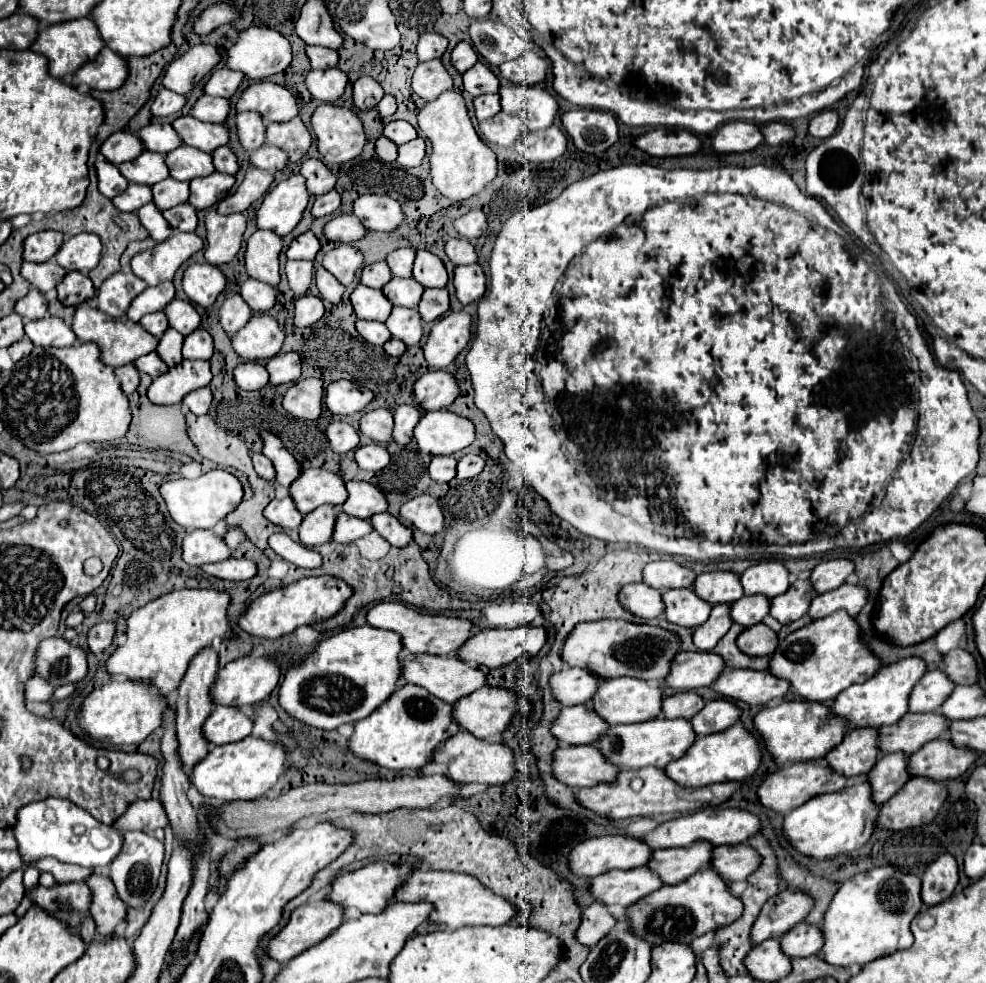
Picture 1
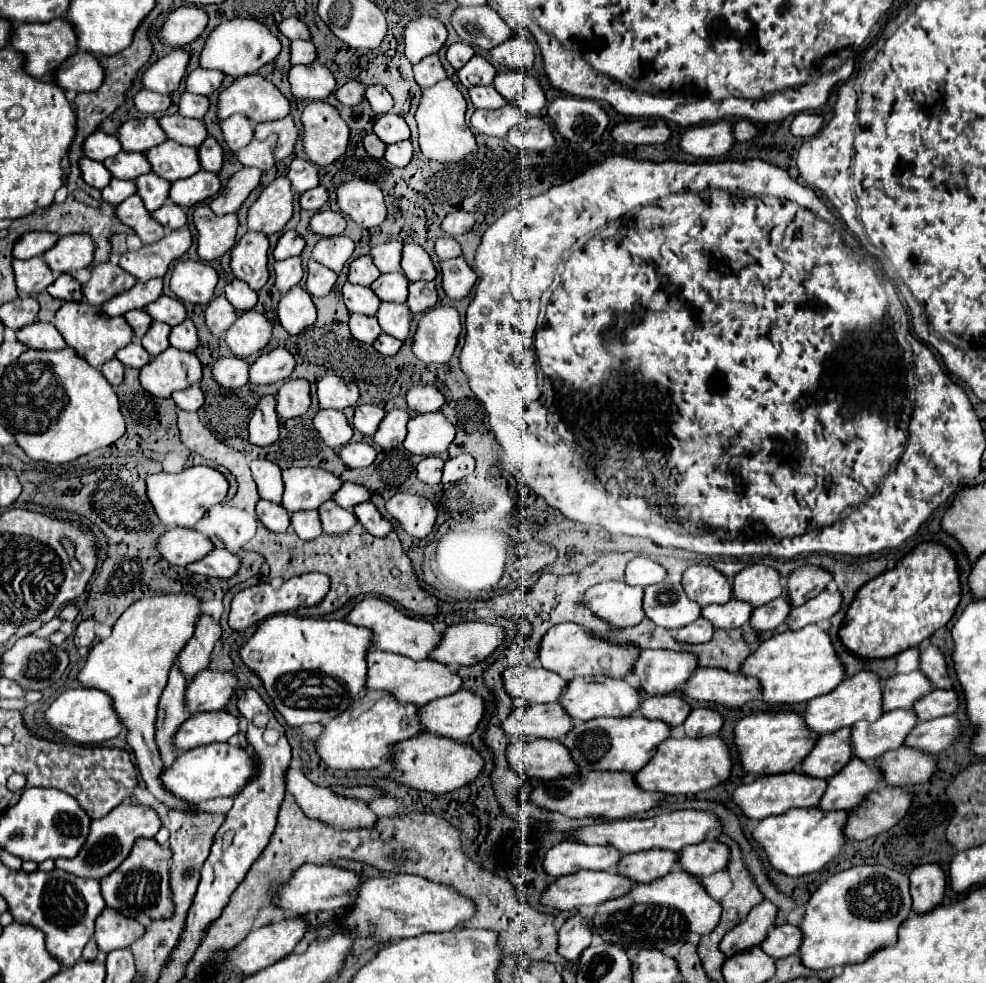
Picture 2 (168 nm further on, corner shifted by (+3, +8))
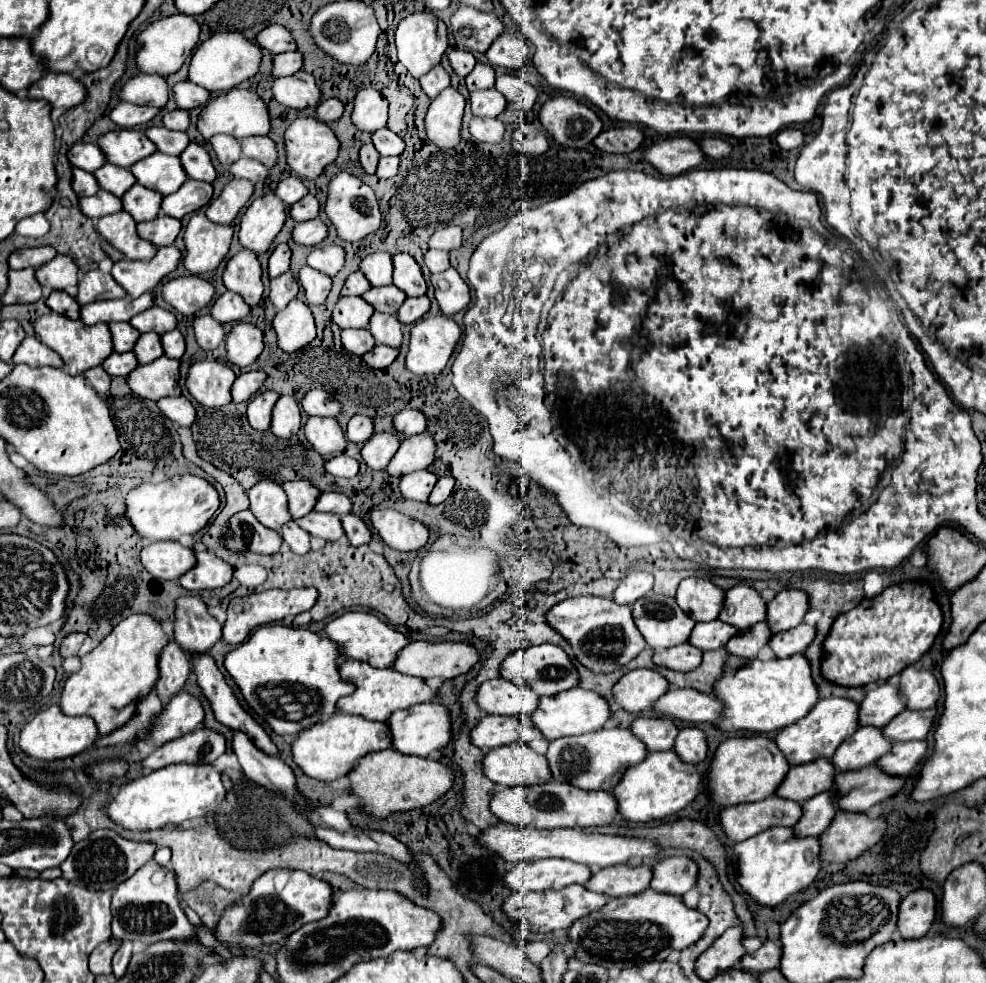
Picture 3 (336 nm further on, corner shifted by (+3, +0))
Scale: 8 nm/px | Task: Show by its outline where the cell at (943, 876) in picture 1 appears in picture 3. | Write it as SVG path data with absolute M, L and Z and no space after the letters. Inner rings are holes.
M915 889L903 901L899 909L899 933L905 939L923 937L935 919L937 897L931 889Z

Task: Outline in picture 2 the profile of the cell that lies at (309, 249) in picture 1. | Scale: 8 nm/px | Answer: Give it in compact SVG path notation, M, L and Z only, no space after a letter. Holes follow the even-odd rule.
M285 231L279 237L277 247L273 249L273 257L275 257L275 261L283 261L283 259L289 259L289 257L301 255L303 247L305 247L305 241L295 231Z

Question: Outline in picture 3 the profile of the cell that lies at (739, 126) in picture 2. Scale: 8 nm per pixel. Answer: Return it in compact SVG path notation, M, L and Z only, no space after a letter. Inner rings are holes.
M703 137L701 139L701 147L703 147L703 151L709 155L709 157L713 157L713 159L723 159L723 157L729 157L729 153L731 153L731 143L727 143L725 139L721 139L721 137Z

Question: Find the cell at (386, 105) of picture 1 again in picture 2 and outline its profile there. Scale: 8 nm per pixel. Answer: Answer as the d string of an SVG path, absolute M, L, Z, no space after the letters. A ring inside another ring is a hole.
M371 85L371 87L367 87L365 99L369 101L373 113L377 113L377 115L385 115L393 107L393 97L389 95L389 91L383 85Z

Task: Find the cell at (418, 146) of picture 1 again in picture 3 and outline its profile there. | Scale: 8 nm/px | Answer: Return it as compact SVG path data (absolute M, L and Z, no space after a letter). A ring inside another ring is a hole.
M381 157L377 167L377 177L383 177L383 179L395 177L399 171L399 163L401 163L401 157Z

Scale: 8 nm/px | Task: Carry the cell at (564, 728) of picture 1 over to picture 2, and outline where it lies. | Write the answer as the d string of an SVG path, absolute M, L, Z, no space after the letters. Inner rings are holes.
M559 703L515 707L507 715L507 719L501 721L501 729L511 741L525 737L561 739L561 735L565 735L569 727L573 727L571 719L569 715L563 715Z

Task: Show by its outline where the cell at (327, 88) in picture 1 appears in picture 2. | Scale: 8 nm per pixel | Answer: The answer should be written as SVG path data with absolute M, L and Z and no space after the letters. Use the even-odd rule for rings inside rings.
M317 61L309 65L291 67L287 79L291 83L291 93L299 99L323 101L335 91L333 73Z

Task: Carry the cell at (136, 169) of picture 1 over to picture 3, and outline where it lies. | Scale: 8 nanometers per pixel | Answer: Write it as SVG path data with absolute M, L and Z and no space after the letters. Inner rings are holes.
M105 163L105 165L103 165L101 169L97 169L93 175L97 177L101 189L105 189L105 191L117 195L117 197L121 197L125 189L129 191L129 187L133 187L133 185L137 183L137 179L133 179L133 173L131 173L129 169L113 167L113 165L109 165L109 163Z

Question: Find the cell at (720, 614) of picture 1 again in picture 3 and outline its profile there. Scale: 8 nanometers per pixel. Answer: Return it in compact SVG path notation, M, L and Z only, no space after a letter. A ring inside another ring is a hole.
M689 641L681 643L679 647L669 647L669 649L657 649L655 651L655 665L665 665L675 671L693 671L701 663L703 651L699 647L693 647Z

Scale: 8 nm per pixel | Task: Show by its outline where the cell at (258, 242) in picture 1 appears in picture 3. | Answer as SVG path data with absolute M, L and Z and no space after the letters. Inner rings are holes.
M241 249L227 261L223 283L229 291L239 293L251 307L261 301L263 281L261 281L261 263L255 251Z

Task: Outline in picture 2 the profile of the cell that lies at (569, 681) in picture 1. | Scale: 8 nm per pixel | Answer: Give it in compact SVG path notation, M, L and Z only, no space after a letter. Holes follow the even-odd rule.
M515 665L503 671L503 689L523 703L555 703L565 679L533 665Z

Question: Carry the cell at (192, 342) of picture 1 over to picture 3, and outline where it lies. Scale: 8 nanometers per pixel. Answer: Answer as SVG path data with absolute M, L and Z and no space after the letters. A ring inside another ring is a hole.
M173 329L165 335L161 335L161 343L165 349L165 355L171 359L181 359L185 355L185 337L179 329Z

